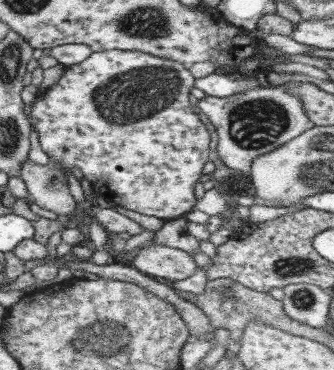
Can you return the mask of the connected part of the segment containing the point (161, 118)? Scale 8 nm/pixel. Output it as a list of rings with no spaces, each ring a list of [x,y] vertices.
[[[108,50],[92,52],[91,55],[81,63],[66,66],[60,79],[50,86],[49,89],[38,93],[37,100],[34,99],[30,107],[29,124],[31,130],[36,133],[40,149],[49,157],[50,165],[58,170],[71,172],[72,168],[78,169],[84,180],[90,182],[91,187],[100,191],[105,199],[114,205],[120,205],[124,209],[142,213],[142,215],[152,215],[162,221],[168,221],[178,216],[183,217],[185,213],[192,210],[196,203],[194,198],[194,185],[202,174],[203,165],[208,162],[208,145],[210,145],[210,135],[194,109],[190,107],[188,94],[194,86],[194,78],[187,70],[187,67],[177,62],[154,58],[147,54],[132,53],[131,51]]]

